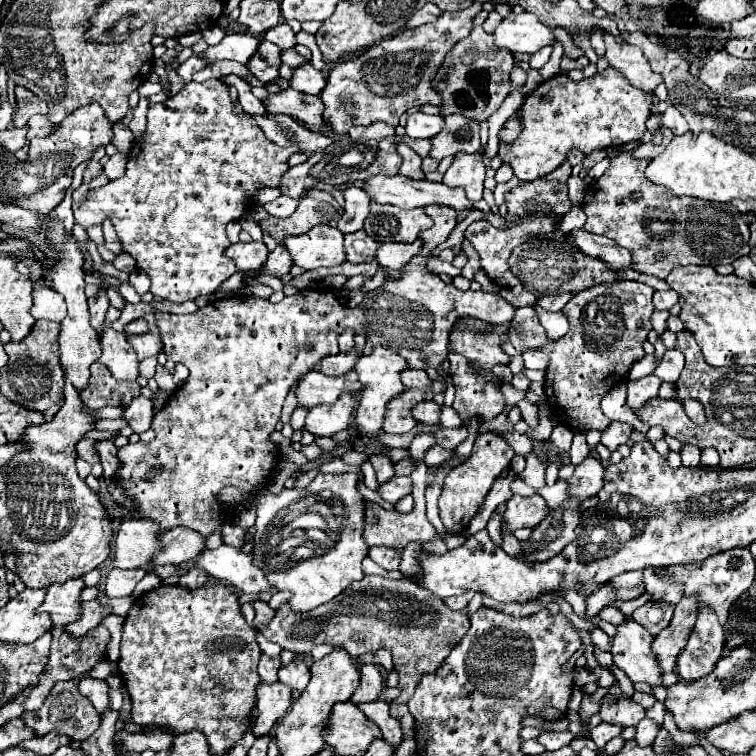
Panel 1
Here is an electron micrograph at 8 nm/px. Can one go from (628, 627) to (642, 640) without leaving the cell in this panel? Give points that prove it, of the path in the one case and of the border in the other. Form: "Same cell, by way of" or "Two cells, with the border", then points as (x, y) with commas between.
Same cell, by way of (634, 637)

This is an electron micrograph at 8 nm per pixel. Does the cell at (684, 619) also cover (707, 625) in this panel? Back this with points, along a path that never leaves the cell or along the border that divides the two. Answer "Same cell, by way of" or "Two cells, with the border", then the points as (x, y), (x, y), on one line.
Two cells, with the border (676, 671), (679, 654), (683, 653), (688, 639), (695, 629), (698, 609), (701, 604)

